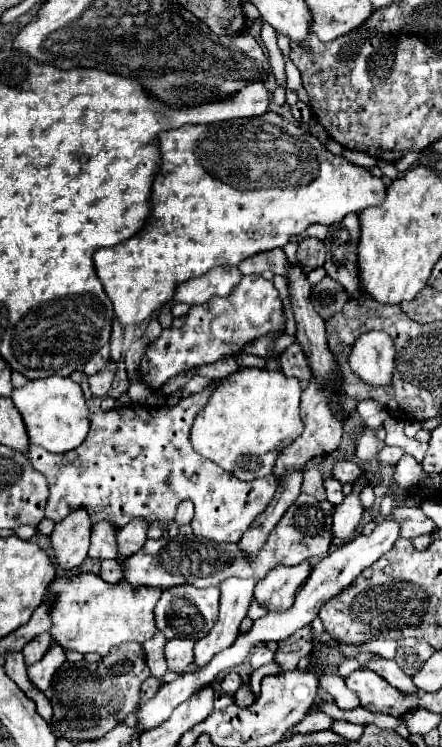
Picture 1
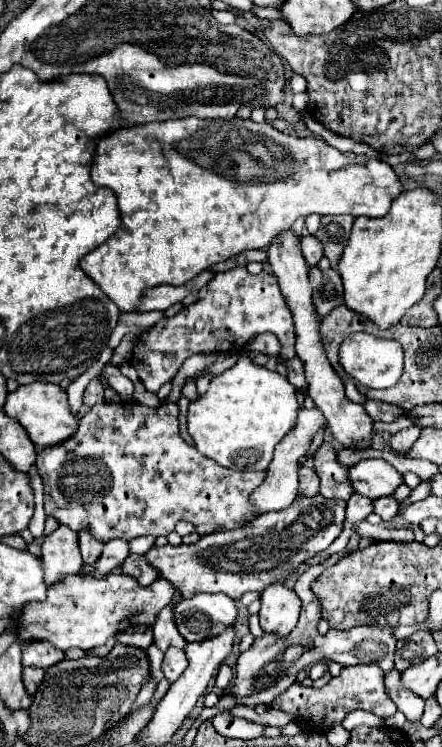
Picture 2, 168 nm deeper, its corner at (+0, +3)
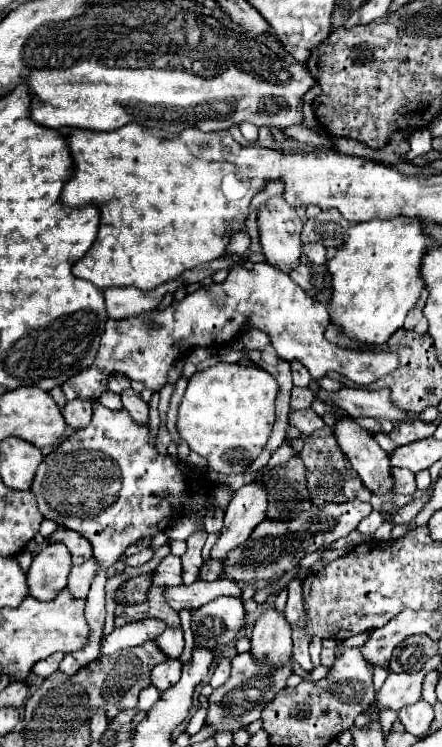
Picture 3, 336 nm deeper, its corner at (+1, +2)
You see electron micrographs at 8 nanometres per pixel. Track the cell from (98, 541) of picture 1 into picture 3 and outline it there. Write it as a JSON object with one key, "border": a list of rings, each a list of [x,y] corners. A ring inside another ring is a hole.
{"border":[[[59,527],[55,531],[55,535],[51,537],[51,541],[61,541],[67,545],[67,549],[73,555],[73,565],[81,565],[93,557],[93,549],[91,549],[89,541],[85,541],[85,537],[81,537],[79,533],[73,533],[65,527]]]}

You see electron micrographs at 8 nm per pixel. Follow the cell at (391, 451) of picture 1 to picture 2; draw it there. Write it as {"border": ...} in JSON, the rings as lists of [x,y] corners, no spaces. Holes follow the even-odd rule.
{"border":[[[410,426],[410,428],[404,428],[400,432],[396,432],[392,438],[390,438],[390,446],[394,452],[398,454],[406,454],[406,450],[418,440],[418,426]]]}

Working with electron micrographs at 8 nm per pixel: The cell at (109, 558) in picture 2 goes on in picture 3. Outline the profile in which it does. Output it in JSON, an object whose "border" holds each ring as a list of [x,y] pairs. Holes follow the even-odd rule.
{"border":[[[91,557],[89,561],[85,561],[83,565],[71,569],[67,587],[69,587],[69,591],[73,593],[73,597],[79,597],[79,599],[81,599],[81,597],[87,597],[89,585],[93,583],[97,571],[99,571],[99,565],[97,565],[97,561],[95,561],[93,557]]]}

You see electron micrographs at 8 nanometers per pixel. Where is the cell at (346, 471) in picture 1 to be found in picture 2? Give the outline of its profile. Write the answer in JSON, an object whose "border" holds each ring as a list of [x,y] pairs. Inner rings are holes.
{"border":[[[382,458],[360,460],[350,468],[350,482],[354,490],[366,498],[382,498],[396,492],[404,484],[402,474]]]}

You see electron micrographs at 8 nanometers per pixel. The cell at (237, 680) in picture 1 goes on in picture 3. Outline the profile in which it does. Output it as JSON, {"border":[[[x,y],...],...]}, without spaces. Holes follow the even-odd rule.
{"border":[[[219,659],[217,669],[215,669],[209,685],[211,687],[221,687],[229,679],[229,675],[231,675],[231,663],[229,663],[229,659]]]}

